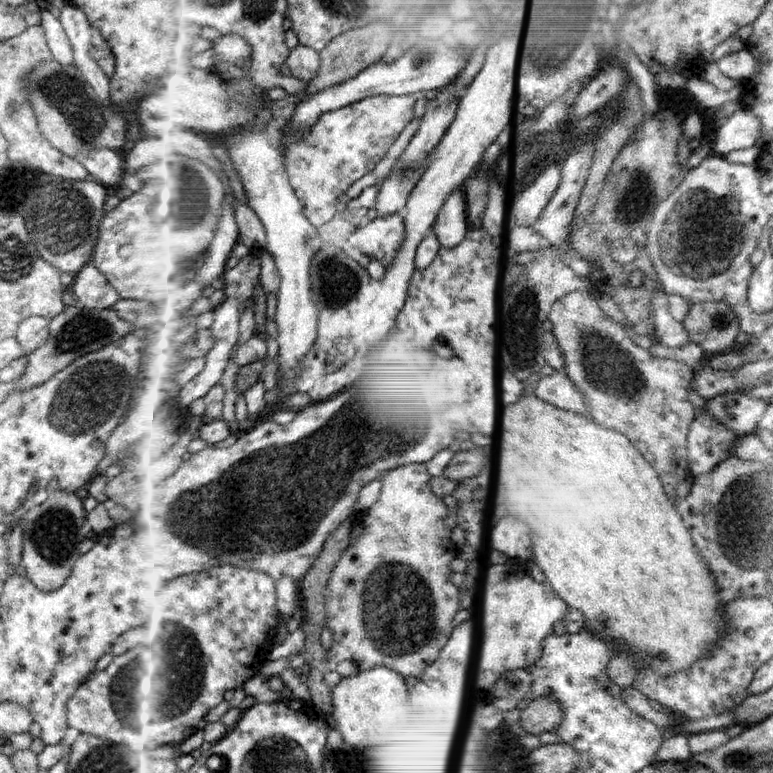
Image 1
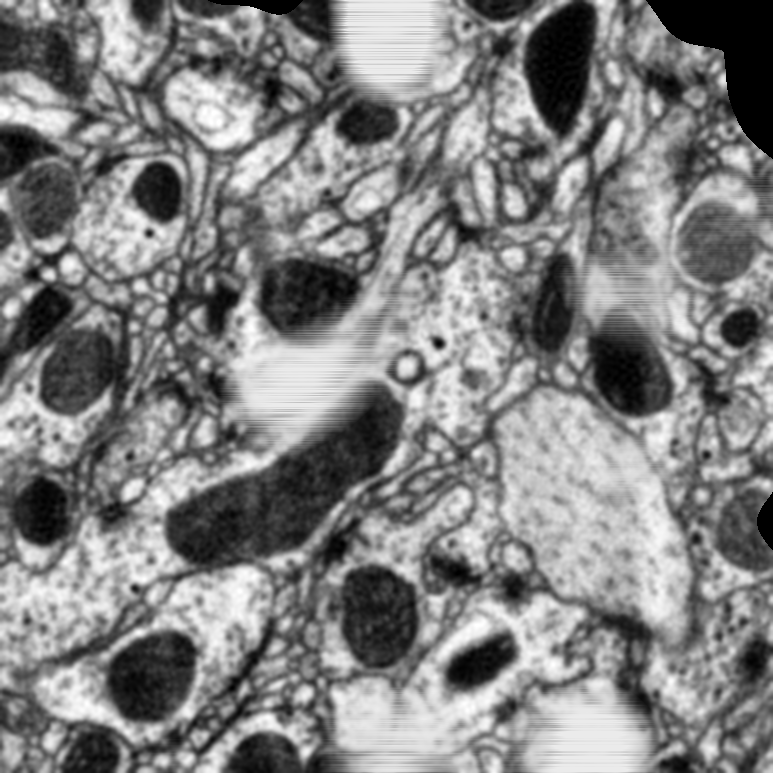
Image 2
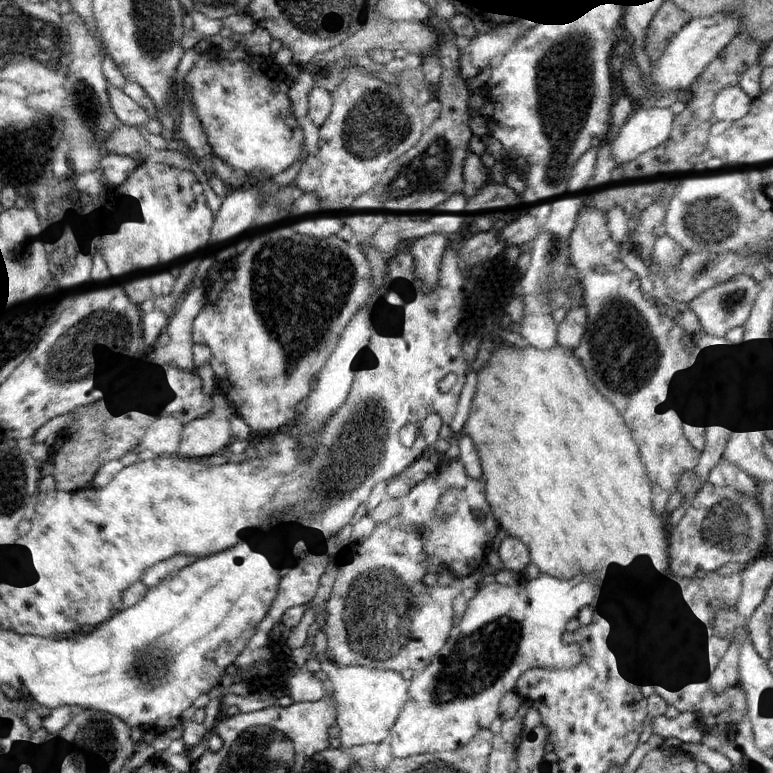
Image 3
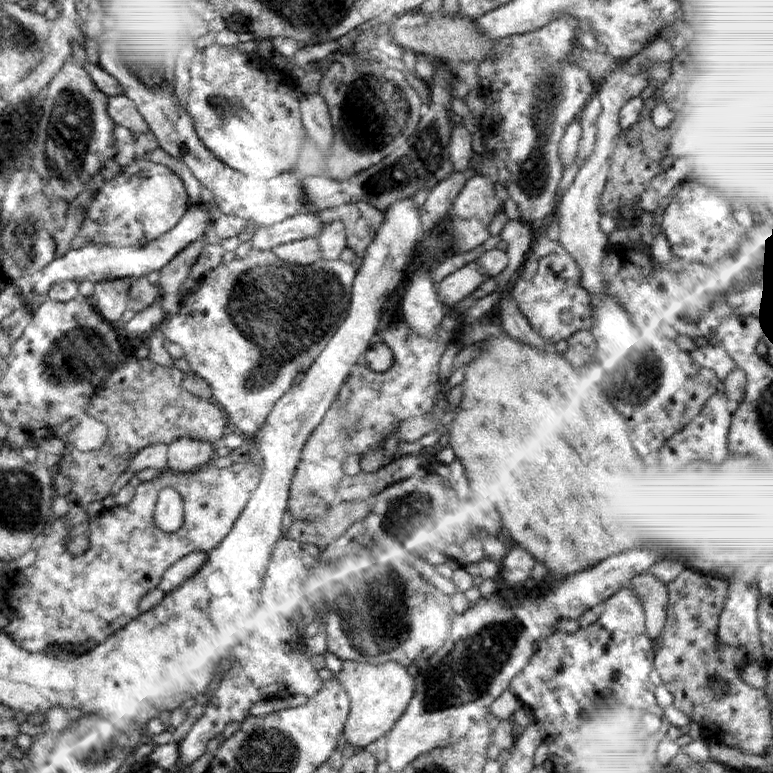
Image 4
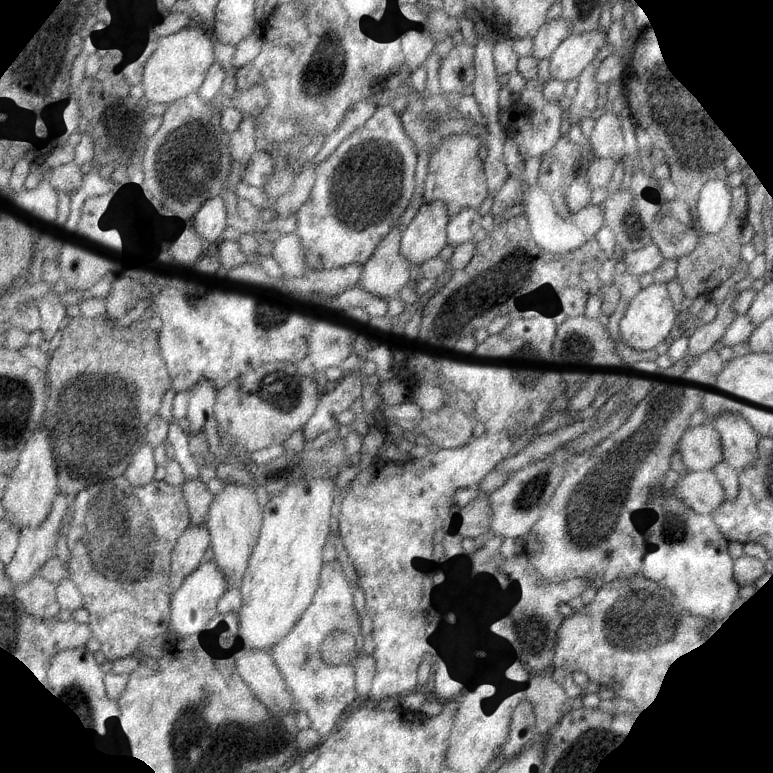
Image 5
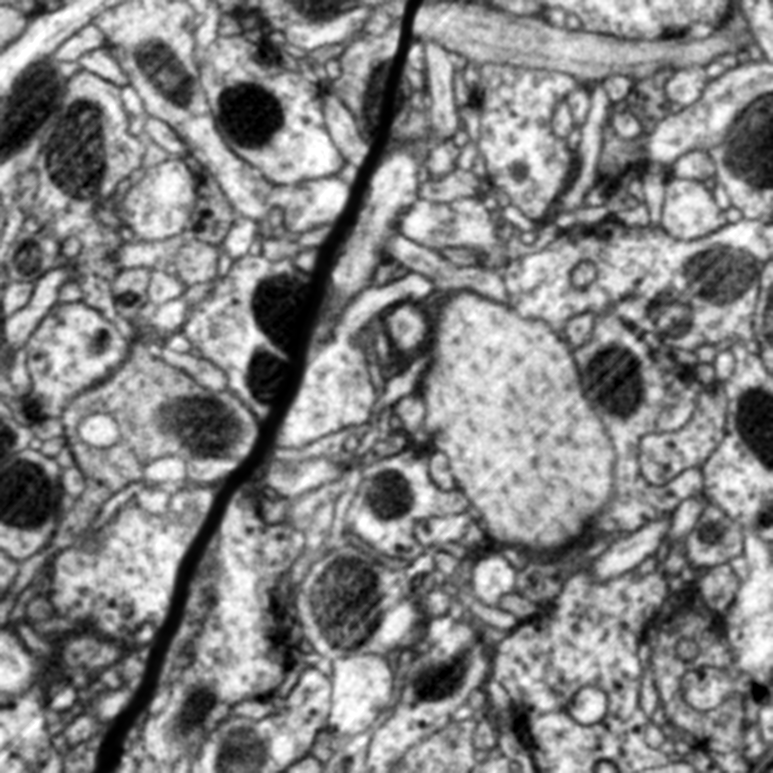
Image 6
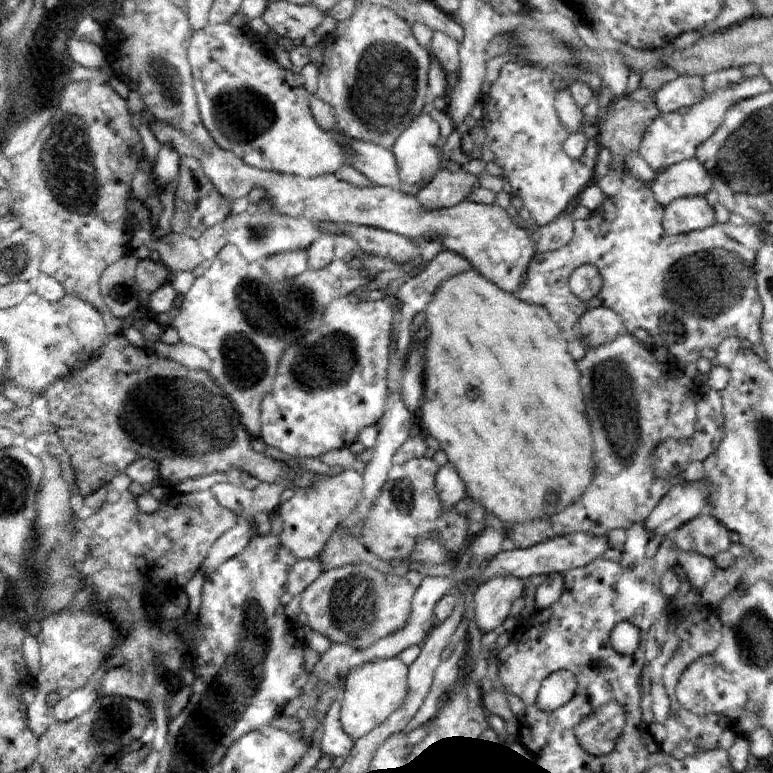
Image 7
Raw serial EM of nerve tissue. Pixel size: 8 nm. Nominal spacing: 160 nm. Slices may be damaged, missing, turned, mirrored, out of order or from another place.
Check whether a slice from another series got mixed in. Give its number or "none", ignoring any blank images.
5

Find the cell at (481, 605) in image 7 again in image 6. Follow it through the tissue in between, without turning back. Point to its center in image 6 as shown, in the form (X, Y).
(494, 577)

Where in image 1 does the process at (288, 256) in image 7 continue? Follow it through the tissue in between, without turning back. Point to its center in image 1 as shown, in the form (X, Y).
(383, 239)

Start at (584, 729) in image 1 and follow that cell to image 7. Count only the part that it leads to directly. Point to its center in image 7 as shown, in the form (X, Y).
(574, 635)

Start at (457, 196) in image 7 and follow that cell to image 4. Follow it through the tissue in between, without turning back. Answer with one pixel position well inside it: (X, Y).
(478, 199)

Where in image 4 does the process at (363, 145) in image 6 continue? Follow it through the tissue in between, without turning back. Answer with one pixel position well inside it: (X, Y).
(314, 108)

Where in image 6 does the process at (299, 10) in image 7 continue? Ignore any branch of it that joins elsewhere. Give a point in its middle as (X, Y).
(307, 37)

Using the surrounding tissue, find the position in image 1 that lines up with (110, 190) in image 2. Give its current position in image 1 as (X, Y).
(126, 213)

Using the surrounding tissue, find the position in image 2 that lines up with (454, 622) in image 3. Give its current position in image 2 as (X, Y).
(448, 626)

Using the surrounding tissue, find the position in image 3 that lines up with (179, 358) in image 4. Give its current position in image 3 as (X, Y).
(194, 347)

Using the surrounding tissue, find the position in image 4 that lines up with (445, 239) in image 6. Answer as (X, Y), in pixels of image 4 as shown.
(454, 249)

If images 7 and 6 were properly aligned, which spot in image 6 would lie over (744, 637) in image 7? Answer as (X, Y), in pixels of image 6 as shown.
(741, 636)

